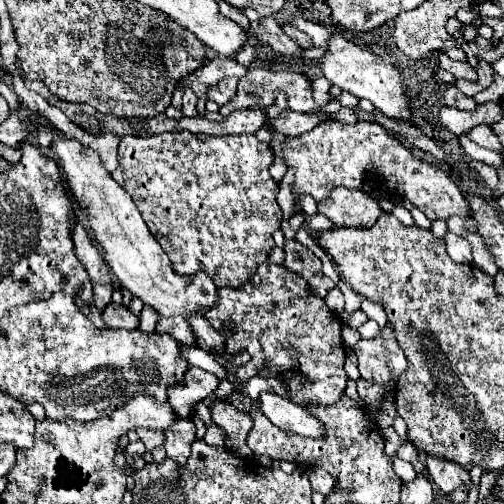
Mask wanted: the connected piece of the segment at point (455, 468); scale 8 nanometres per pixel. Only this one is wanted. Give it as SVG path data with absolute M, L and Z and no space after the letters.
M427 457L427 471L443 493L451 493L461 483L465 483L467 487L471 485L469 471L459 469L459 465L455 465L453 461L433 461L433 457Z

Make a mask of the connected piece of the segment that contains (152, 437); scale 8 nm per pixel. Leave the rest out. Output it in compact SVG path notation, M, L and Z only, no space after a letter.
M137 429L137 433L139 433L139 439L141 439L141 441L147 445L147 449L155 449L155 447L163 445L163 441L165 441L165 437L163 437L163 433L161 433L161 431Z

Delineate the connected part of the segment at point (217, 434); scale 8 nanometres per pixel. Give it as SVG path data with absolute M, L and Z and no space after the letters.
M213 423L213 425L209 425L209 427L207 427L207 433L205 433L203 441L205 441L207 445L223 447L223 445L225 445L225 431Z

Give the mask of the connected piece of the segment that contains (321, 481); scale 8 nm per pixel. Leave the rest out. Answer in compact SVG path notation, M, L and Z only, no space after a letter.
M321 467L311 469L309 481L311 481L313 491L317 491L317 493L321 493L321 495L329 495L329 491L331 491L331 487L333 487L333 483L335 483L333 477L331 477L325 469L321 469Z

